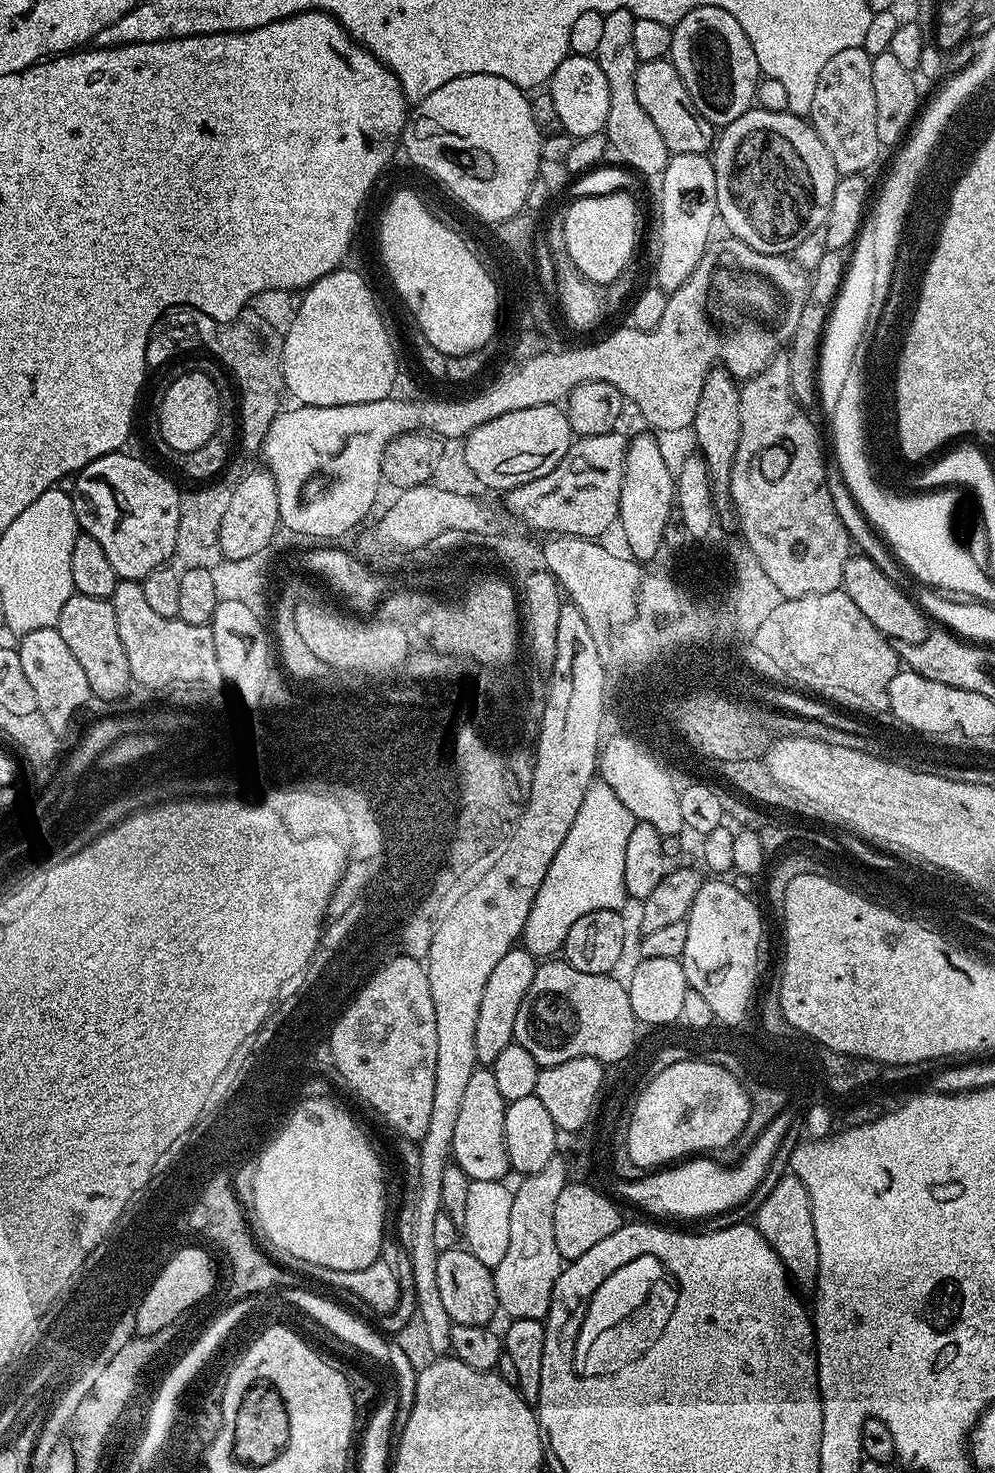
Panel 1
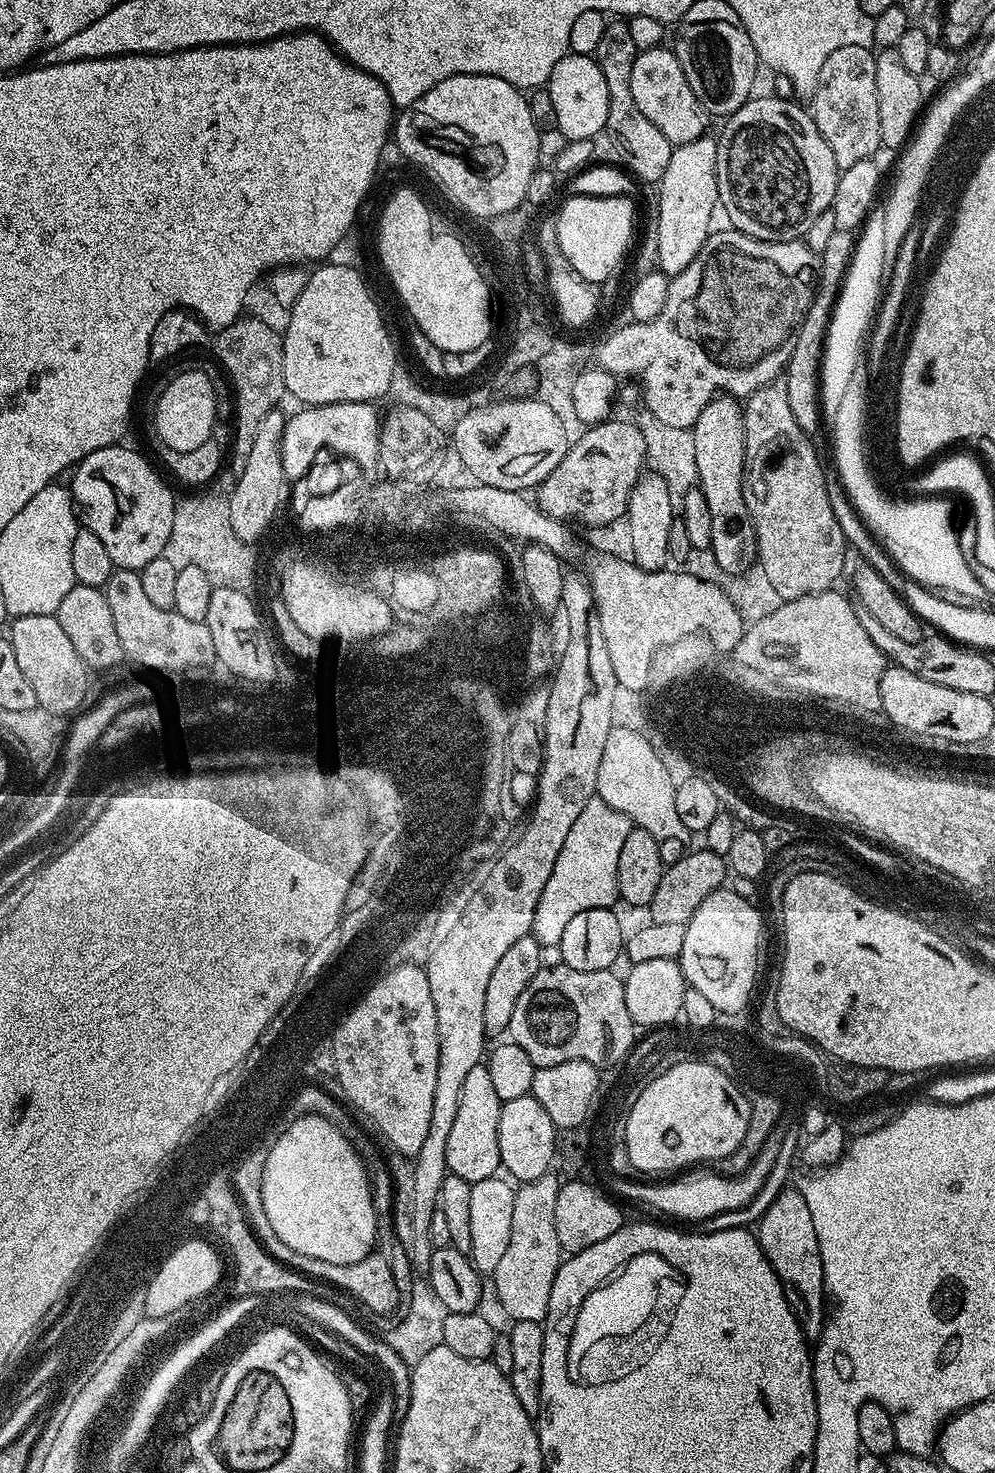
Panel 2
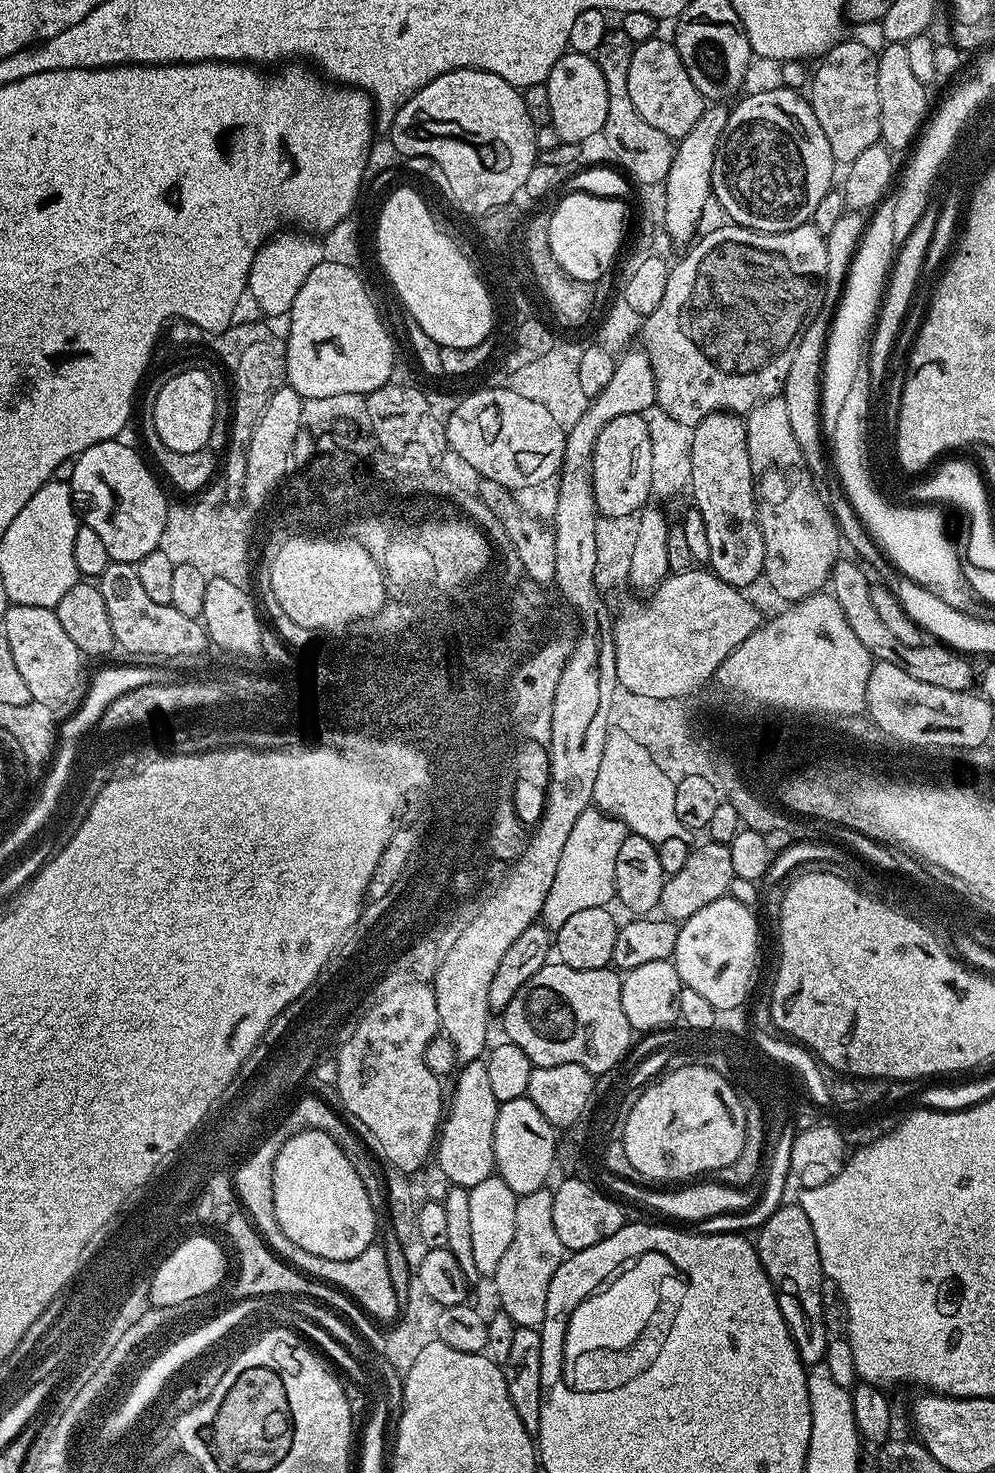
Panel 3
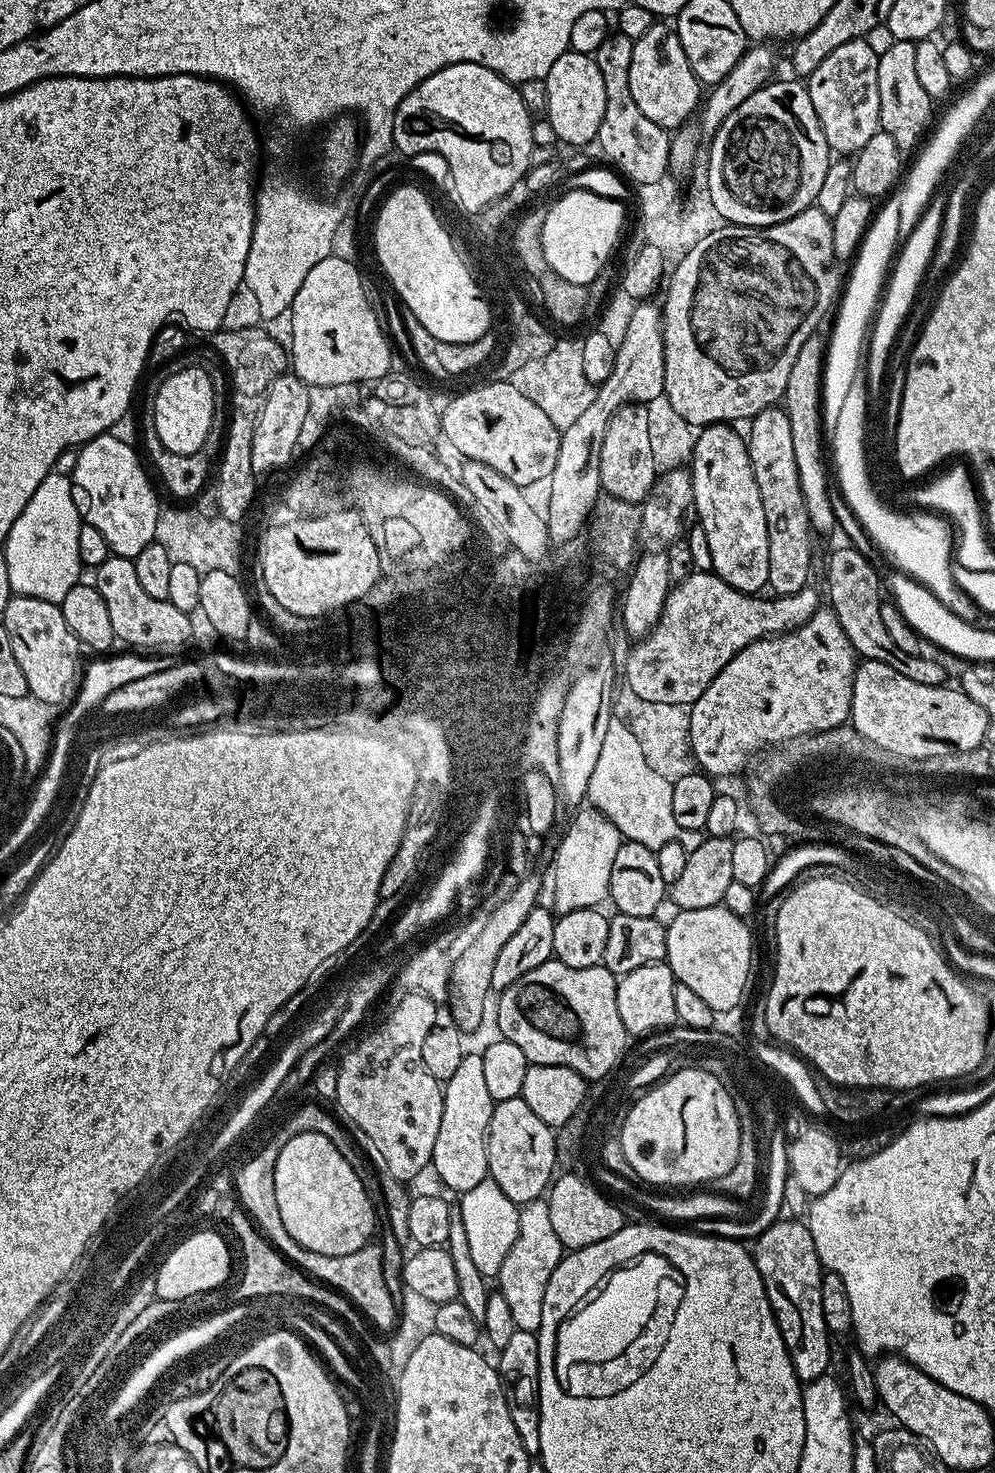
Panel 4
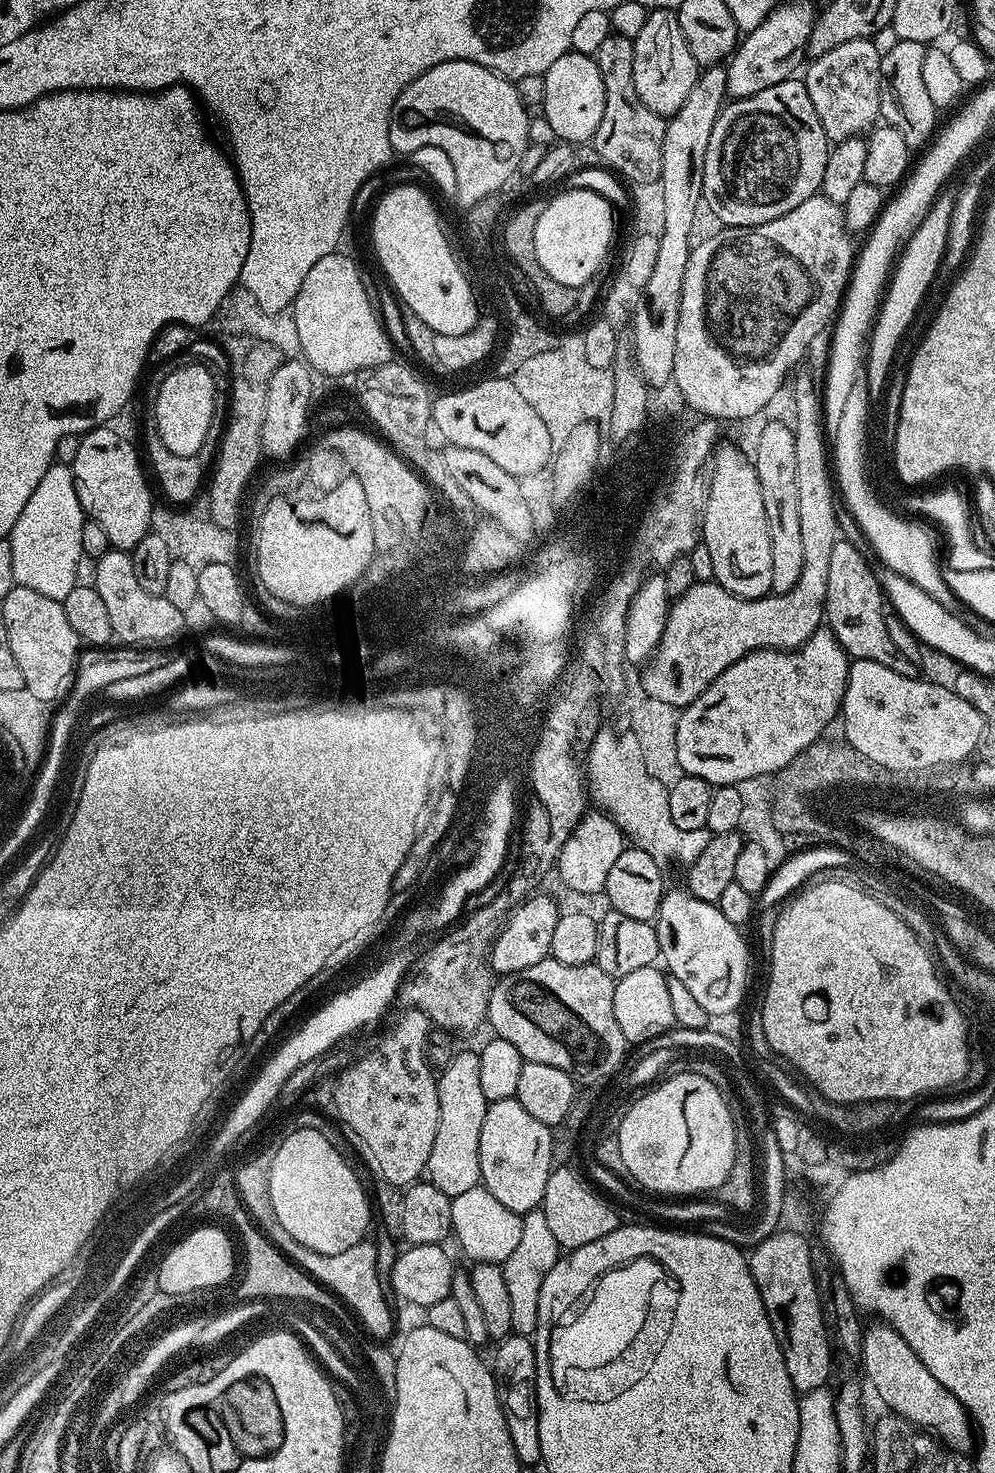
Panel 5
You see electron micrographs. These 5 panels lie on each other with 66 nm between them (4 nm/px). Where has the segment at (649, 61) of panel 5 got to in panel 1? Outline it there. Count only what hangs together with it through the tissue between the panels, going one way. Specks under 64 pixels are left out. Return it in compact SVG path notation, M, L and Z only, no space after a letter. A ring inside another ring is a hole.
M671 59L640 63L636 67L634 94L638 94L638 106L642 106L642 110L646 110L646 114L653 120L658 134L662 134L662 142L666 142L669 153L705 154L713 147L714 125L706 122L706 118L702 118L702 114L698 114Z

